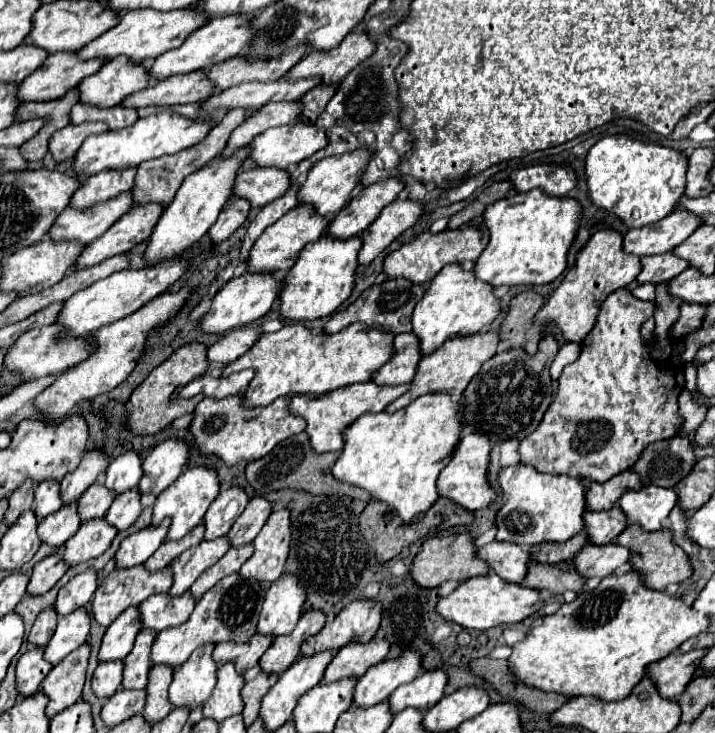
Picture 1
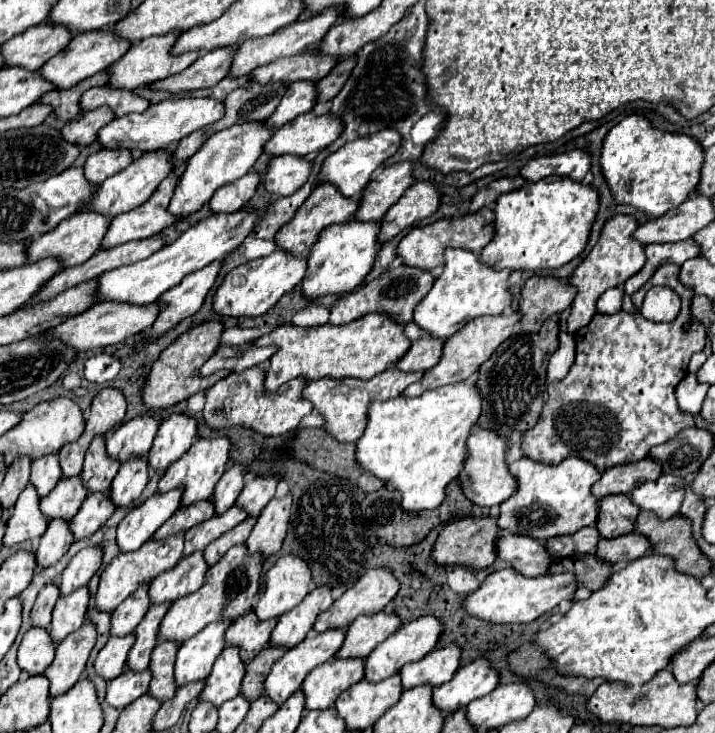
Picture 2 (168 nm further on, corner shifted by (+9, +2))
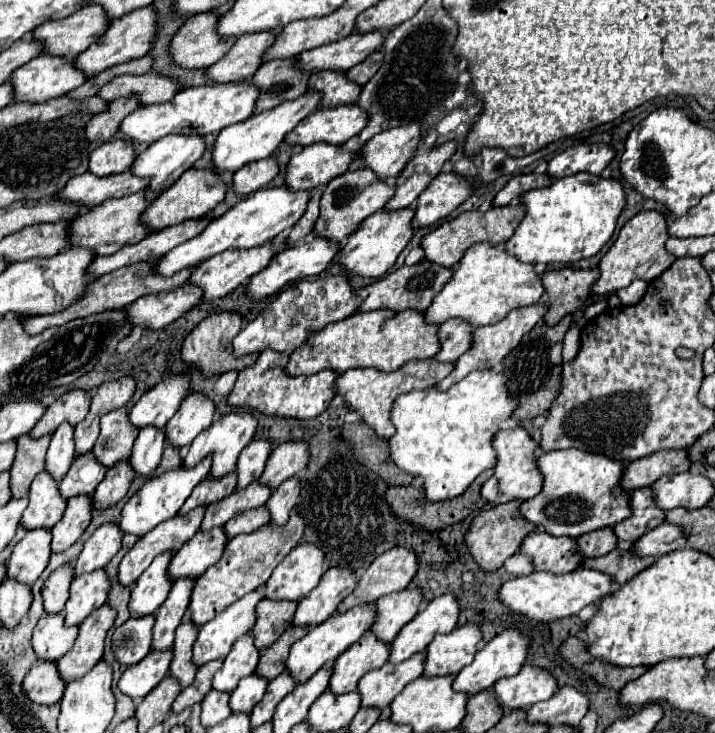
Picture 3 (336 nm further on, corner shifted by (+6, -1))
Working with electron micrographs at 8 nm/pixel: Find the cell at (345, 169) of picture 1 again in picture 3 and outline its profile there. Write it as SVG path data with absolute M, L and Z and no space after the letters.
M419 122L385 130L361 146L357 162L363 168L371 168L379 180L395 180L419 140Z

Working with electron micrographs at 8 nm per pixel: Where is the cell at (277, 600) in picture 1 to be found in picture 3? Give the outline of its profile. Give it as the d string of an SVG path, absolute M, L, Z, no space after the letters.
M297 544L267 580L267 598L297 602L309 596L309 592L319 584L323 572L321 548L313 544Z

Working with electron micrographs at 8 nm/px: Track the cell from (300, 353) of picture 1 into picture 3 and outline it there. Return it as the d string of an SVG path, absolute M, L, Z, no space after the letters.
M375 310L365 314L357 312L341 322L311 332L309 342L301 344L289 356L285 374L309 376L321 370L345 372L349 368L375 368L379 372L395 372L405 362L431 358L435 352L437 352L437 326L425 326L423 314L417 314L417 310L405 310L397 314L393 314L391 310Z

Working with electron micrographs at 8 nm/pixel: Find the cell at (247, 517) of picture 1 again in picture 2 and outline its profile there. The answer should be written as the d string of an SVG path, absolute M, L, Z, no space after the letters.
M274 473L268 477L254 477L250 479L242 493L238 495L236 503L240 507L244 507L248 511L248 515L258 515L262 511L262 507L268 505L268 501L274 497L276 493L276 485L280 483L282 473Z

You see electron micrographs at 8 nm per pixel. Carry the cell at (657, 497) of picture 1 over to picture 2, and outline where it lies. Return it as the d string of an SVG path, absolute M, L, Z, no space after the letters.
M660 475L654 481L638 485L630 497L642 511L654 511L660 519L674 517L684 501L686 481L674 475Z

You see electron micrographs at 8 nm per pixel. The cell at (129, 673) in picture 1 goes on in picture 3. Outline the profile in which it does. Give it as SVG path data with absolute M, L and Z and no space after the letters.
M185 578L183 582L175 582L167 600L155 612L155 626L153 626L153 640L151 640L153 652L157 650L165 652L173 646L175 628L181 624L185 606L189 604L189 590L193 590L193 582L189 582L189 578Z

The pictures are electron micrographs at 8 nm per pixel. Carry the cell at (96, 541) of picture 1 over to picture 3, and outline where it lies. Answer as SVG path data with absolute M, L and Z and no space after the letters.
M119 462L105 474L105 478L99 482L97 490L93 492L93 510L103 512L111 506L115 506L129 490L133 480L133 474L129 474L129 462Z

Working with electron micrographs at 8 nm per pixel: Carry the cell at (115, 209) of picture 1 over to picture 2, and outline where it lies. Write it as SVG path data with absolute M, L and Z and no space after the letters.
M156 151L156 155L142 155L142 157L134 159L130 163L130 167L126 167L126 171L120 171L118 175L112 175L110 179L106 179L100 185L98 193L94 195L90 207L84 207L84 209L100 211L100 213L104 213L108 217L116 217L120 213L136 209L142 203L146 203L146 199L150 199L150 195L158 189L158 183L162 179L166 179L170 173L172 173L170 151Z

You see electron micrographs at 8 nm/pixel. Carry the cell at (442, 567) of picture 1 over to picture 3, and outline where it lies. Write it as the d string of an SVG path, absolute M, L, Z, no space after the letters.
M509 502L509 504L499 504L493 506L489 510L483 510L479 516L475 516L475 520L471 522L469 530L465 532L465 544L471 552L471 556L475 558L475 562L485 570L499 570L503 566L503 562L513 556L519 550L521 540L533 532L535 528L531 526L531 522L525 522L521 518L521 514L517 514L517 504L521 502Z

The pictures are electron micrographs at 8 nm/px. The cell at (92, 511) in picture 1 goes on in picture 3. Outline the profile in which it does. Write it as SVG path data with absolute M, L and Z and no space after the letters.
M125 408L109 412L101 418L101 434L93 446L93 456L107 470L129 458L137 430L129 426L129 414Z

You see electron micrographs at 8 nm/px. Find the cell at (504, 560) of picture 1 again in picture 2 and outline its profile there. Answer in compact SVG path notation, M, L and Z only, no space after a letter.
M504 535L498 541L498 559L512 563L516 571L528 577L540 577L548 573L548 565L554 561L544 549L544 543L526 535Z

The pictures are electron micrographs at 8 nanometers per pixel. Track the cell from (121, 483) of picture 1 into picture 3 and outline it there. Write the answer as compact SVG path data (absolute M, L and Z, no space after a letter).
M189 376L165 378L155 388L145 392L141 400L133 406L129 414L131 426L135 426L137 430L143 430L147 426L163 430L169 418L177 412L187 392L189 392Z

